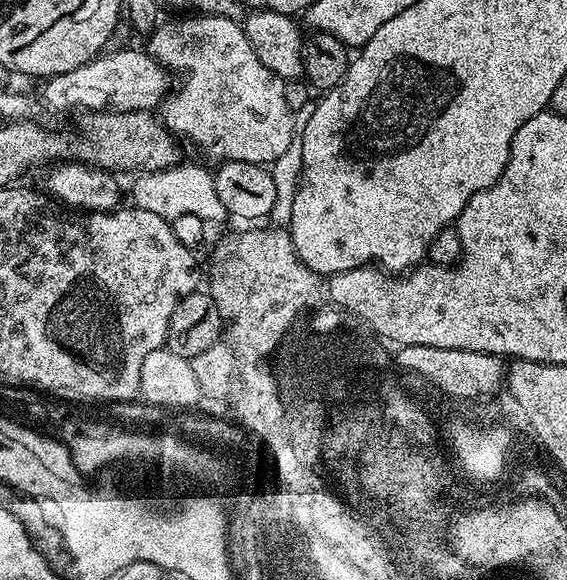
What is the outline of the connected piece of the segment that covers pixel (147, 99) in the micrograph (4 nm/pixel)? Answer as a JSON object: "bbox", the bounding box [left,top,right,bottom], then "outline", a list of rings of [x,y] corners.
{"bbox":[42,50,169,112],"outline":[[[116,50],[113,54],[101,53],[92,61],[82,64],[82,68],[74,68],[70,72],[55,74],[43,83],[42,101],[49,111],[76,110],[75,112],[91,112],[94,110],[147,110],[159,107],[169,93],[169,71],[161,66],[151,54],[140,50]]]}

